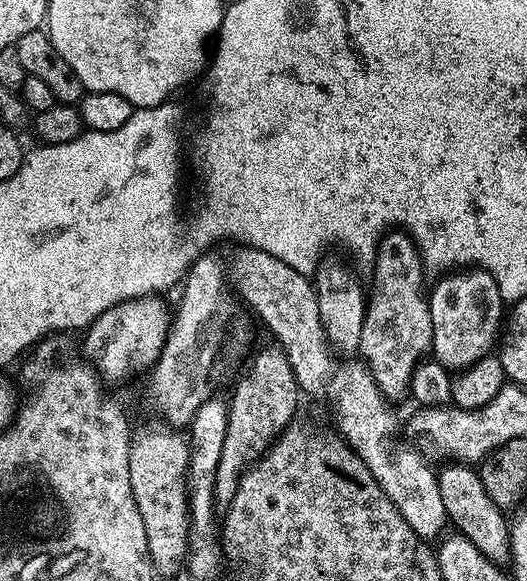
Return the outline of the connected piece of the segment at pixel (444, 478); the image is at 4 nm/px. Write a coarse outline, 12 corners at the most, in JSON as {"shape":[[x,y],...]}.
{"shape":[[478,469],[438,471],[447,521],[481,556],[511,557],[504,507]]}

